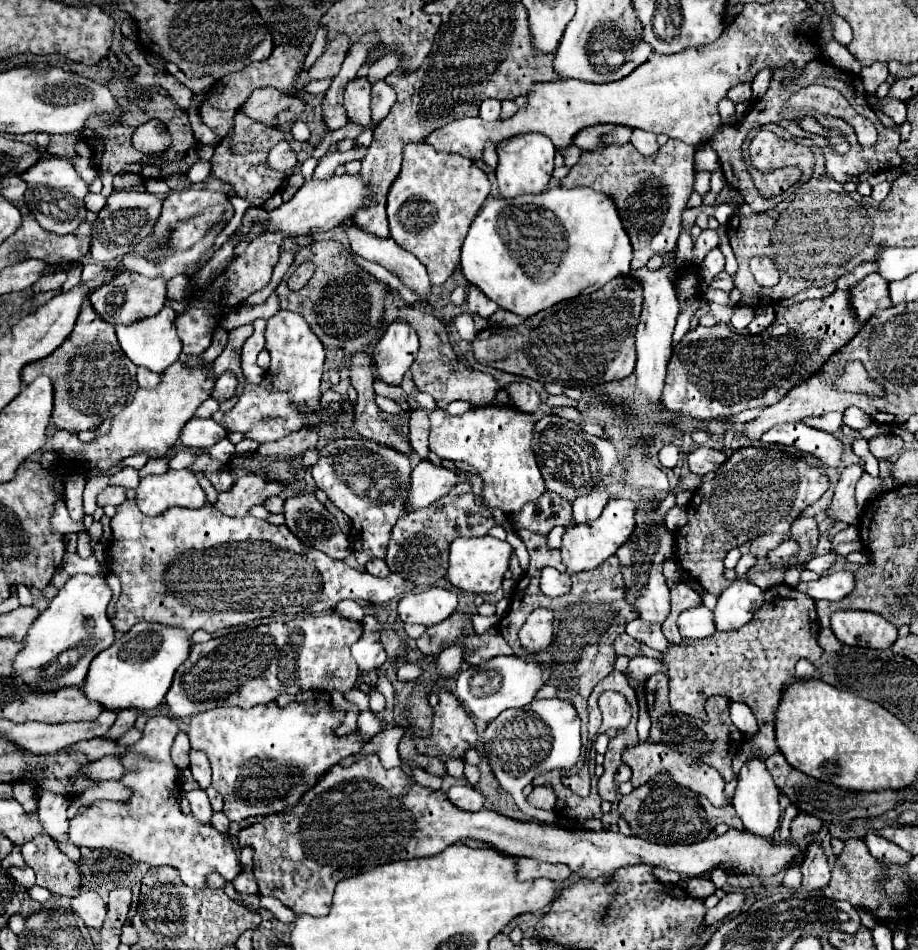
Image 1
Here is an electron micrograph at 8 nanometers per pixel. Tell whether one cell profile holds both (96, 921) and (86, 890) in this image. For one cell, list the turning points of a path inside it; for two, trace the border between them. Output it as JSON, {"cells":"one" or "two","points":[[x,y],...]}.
{"cells":"one","points":[[90,907]]}

